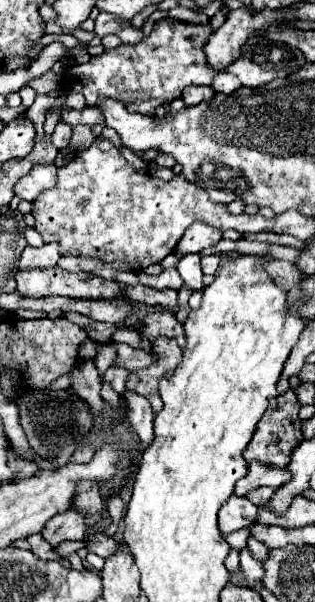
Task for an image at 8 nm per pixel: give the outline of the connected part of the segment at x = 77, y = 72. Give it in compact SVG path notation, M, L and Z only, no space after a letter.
M159 20L153 24L151 34L139 44L121 44L113 50L105 50L101 56L93 56L87 64L65 68L65 88L81 92L89 106L95 106L99 98L113 98L123 102L129 112L155 116L159 106L181 98L185 86L211 86L215 74L223 72L211 68L203 52L211 32L211 24Z

